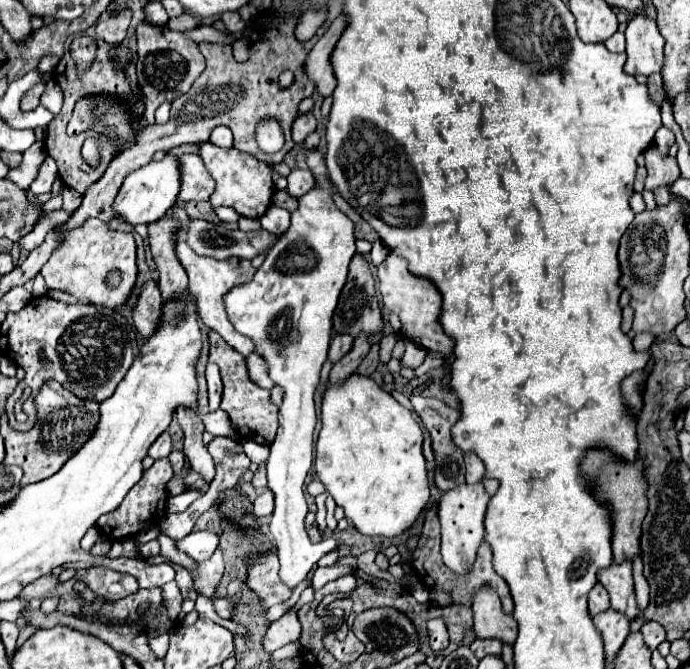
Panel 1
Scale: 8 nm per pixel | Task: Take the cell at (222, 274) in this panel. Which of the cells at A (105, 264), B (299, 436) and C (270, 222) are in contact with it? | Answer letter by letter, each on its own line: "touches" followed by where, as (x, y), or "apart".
A: apart
B: touches (228, 315)
C: apart

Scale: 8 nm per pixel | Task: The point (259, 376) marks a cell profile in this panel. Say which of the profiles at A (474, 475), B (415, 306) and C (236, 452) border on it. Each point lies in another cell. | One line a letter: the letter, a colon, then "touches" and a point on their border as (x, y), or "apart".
A: apart
B: apart
C: apart

